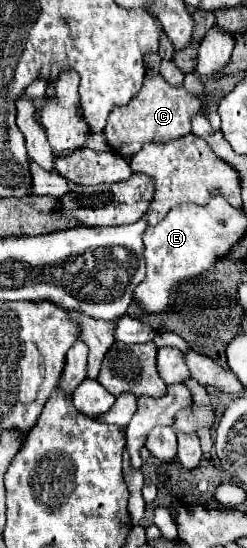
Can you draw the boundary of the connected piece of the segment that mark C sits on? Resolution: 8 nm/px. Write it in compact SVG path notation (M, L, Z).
M148 75L144 79L140 93L134 97L134 101L130 101L130 105L126 105L126 107L116 107L110 113L104 135L114 153L130 159L150 141L168 143L168 141L188 135L190 133L190 117L194 113L198 113L200 107L202 107L200 99L196 95L192 95L190 91L168 85L160 75Z

